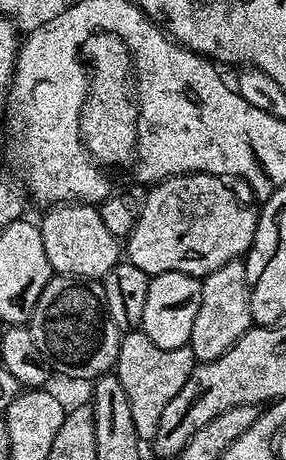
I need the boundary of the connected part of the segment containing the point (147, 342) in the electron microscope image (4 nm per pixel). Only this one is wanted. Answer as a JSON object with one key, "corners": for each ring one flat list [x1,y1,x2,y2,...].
{"corners":[[140,330,127,332,120,342,120,354,116,365,116,375,124,394,128,394,128,406,132,406,132,422,136,425,139,441,153,442,156,438,156,426,160,426,160,417,176,394,184,387,184,382,192,374,195,358,189,346,176,350,164,350,156,346,148,334]]}

